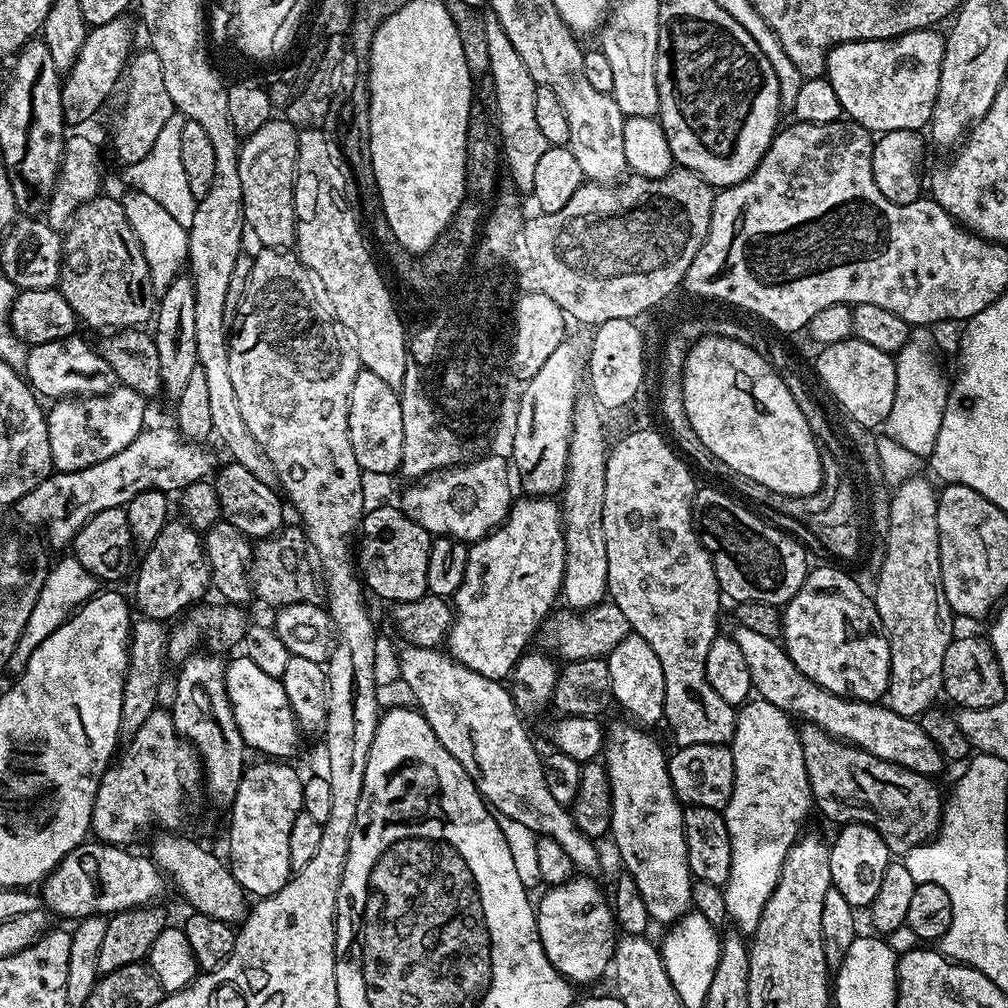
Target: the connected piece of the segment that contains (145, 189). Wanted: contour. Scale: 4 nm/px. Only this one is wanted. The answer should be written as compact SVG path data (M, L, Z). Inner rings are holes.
M174 114L166 126L162 126L158 134L154 147L150 149L150 154L142 158L142 162L127 165L123 169L125 185L129 189L136 189L147 197L154 198L163 209L167 211L186 229L194 222L194 210L196 209L196 199L194 194L190 194L190 186L186 182L186 170L182 167L182 126L185 119L179 114Z

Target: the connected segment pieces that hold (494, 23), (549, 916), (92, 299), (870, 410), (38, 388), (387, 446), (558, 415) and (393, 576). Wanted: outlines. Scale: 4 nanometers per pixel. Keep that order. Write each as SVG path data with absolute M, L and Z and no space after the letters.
M492 11L484 15L484 29L486 30L488 72L492 76L494 86L494 100L498 114L498 140L502 142L502 152L506 160L506 166L512 180L511 185L522 196L531 195L534 188L535 167L545 154L550 145L543 137L542 130L535 121L535 95L537 94L536 83L530 74L518 50L510 43L510 38L502 29L501 23Z
M580 874L566 881L565 884L553 884L548 892L535 905L536 925L542 946L546 950L546 958L559 970L564 979L573 985L592 984L604 971L611 969L616 954L618 929L609 897L587 875Z
M101 194L84 203L75 212L64 240L64 265L61 267L60 293L70 302L77 317L92 328L107 330L136 330L154 316L155 290L143 250L136 233L126 218L121 201Z
M855 338L823 345L817 352L816 372L825 390L844 407L844 416L866 428L879 429L894 405L895 359Z
M80 334L67 336L64 340L31 345L22 370L33 392L41 397L53 396L51 399L56 402L65 398L105 395L118 384L106 358L102 358L100 351L93 345L91 348Z
M362 370L354 378L354 386L350 390L350 410L348 411L348 433L350 446L354 450L354 458L358 458L358 466L365 473L373 472L376 476L384 476L387 472L395 473L402 462L402 406L400 393L395 388L386 386L378 374Z
M565 342L546 358L542 370L534 374L523 385L524 393L520 396L520 405L516 408L516 425L512 428L512 460L516 463L516 472L520 475L520 484L532 498L552 498L564 487L568 473L568 455L572 437L572 415L576 410L576 401L582 389L582 360L576 357L576 348L571 342Z
M388 504L381 508L369 507L358 529L358 572L367 591L396 604L405 604L426 595L428 552L432 548L432 542L430 533L410 519L403 508L391 508Z

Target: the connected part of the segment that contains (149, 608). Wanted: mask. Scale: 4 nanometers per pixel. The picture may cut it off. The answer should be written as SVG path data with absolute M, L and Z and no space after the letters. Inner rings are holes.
M187 522L165 524L158 538L154 538L154 542L147 545L145 552L148 553L145 554L140 569L139 564L135 569L134 604L135 607L136 604L140 607L138 612L141 617L168 622L171 616L179 617L203 601L200 599L203 598L204 591L209 591L210 588L210 573L201 533L193 525Z

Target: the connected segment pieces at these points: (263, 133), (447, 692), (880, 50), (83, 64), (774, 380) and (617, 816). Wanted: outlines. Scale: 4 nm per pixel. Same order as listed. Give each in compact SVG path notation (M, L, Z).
M269 122L243 137L238 158L238 178L242 178L242 202L247 231L256 235L257 245L287 249L296 243L296 155L298 128L292 124Z
M409 644L403 647L400 652L399 677L410 685L415 696L415 707L424 715L426 722L430 722L430 730L434 730L438 742L442 742L442 746L446 746L446 750L450 750L450 754L458 758L458 766L466 770L480 795L495 811L522 822L522 825L528 827L537 837L548 836L558 842L558 846L562 846L562 850L570 854L573 869L592 874L600 864L597 841L591 840L589 836L582 834L582 830L578 830L571 811L565 805L554 802L554 794L550 794L550 786L546 786L541 753L536 753L536 748L528 737L528 728L524 725L525 717L516 709L511 691L499 680L482 678L482 674L463 668L447 651Z
M935 27L919 28L896 36L892 40L855 40L834 46L828 51L824 71L828 85L832 87L838 98L841 113L873 134L927 129L938 94L938 78L942 74L944 53L944 36L936 31Z
M127 15L114 18L105 24L95 25L89 31L86 42L82 42L82 50L74 62L74 66L63 77L62 110L65 121L69 125L80 124L88 120L108 100L108 95L116 88L116 79L121 79L126 63L133 53L132 24Z
M704 335L689 347L682 378L686 418L690 418L690 426L694 426L694 434L698 434L702 446L706 446L706 450L710 450L732 472L758 482L769 493L813 496L821 491L825 483L816 436L806 422L806 414L798 410L794 394L790 394L786 383L780 380L769 357L755 352L749 344L726 337Z
M635 723L607 725L604 738L602 759L604 768L610 778L610 794L612 795L612 831L610 840L616 843L620 851L620 860L625 864L627 875L634 878L638 886L638 894L642 894L642 902L646 902L646 910L653 921L671 926L693 907L691 888L694 881L692 871L688 869L688 855L684 841L684 808L676 797L674 786L668 773L668 756L664 748L651 736L651 731L637 726Z

